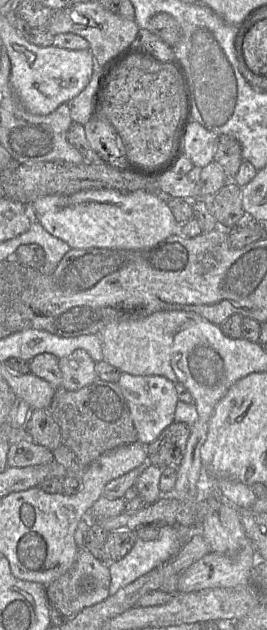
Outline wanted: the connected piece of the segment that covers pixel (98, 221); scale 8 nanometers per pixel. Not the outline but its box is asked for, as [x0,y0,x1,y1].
[24,189,179,250]

